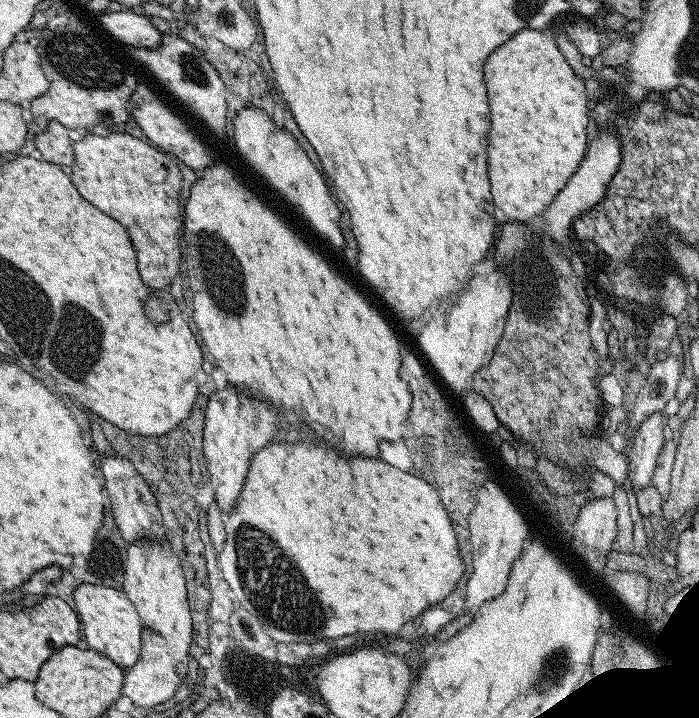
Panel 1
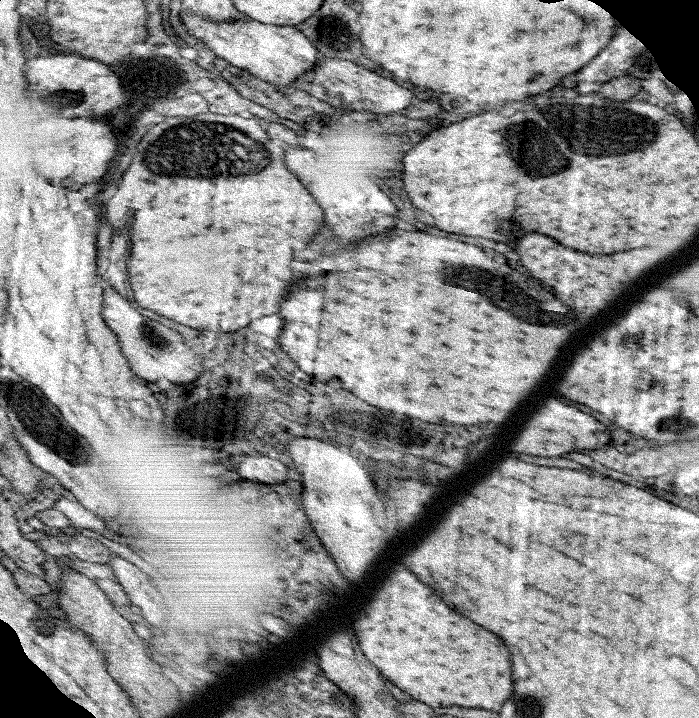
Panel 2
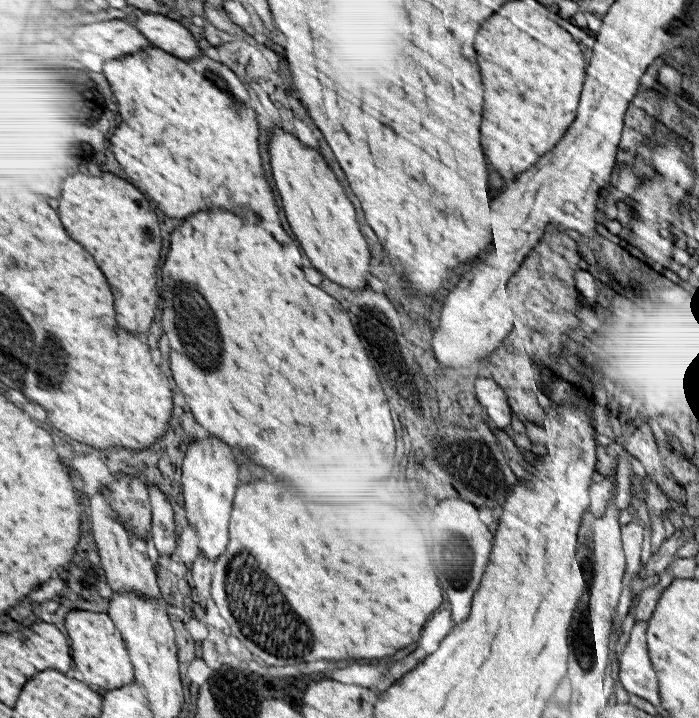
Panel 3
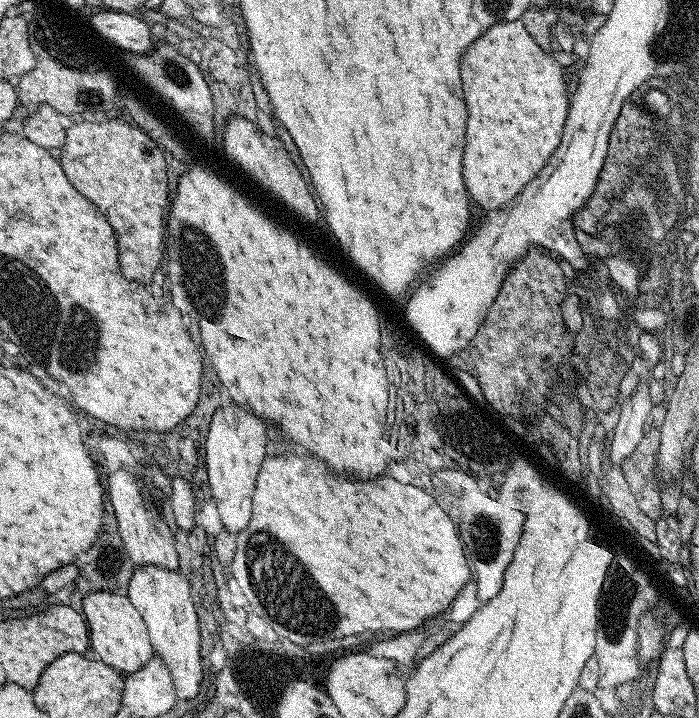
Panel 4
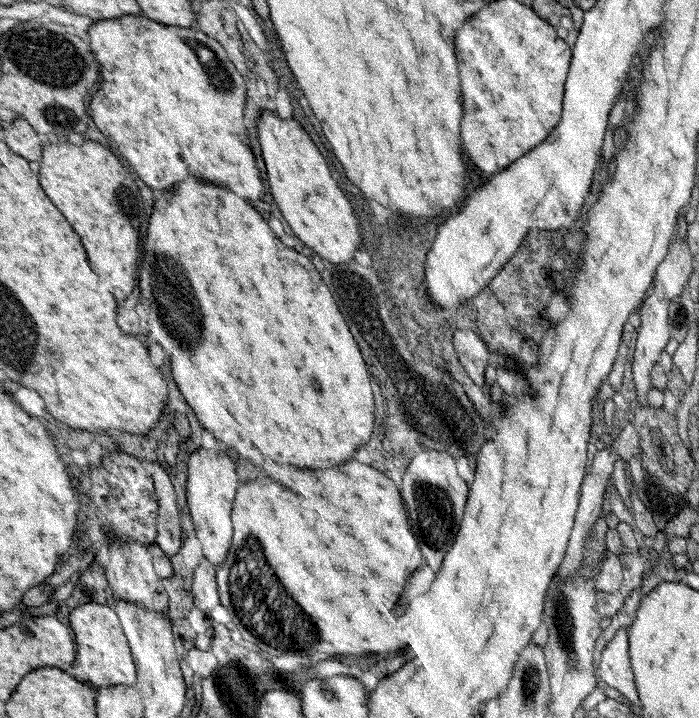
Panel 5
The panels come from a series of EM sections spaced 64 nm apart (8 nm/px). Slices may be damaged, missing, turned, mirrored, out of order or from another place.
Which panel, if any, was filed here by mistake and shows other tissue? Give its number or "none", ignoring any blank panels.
none

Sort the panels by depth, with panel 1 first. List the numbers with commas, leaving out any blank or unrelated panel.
1, 2, 4, 3, 5

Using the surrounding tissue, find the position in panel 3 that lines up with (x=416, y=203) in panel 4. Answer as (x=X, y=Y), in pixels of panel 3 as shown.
(x=451, y=212)

